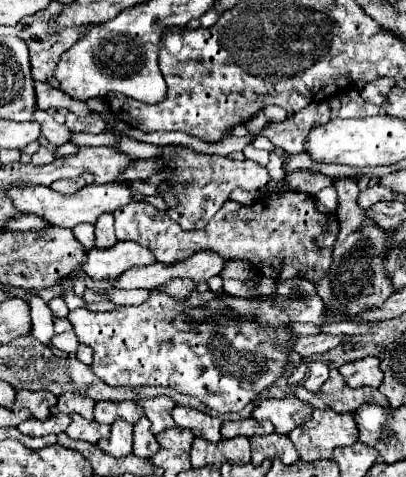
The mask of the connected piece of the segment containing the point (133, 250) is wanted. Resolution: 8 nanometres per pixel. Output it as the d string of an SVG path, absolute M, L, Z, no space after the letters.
M118 242L108 250L88 250L88 260L82 264L82 270L96 280L112 280L132 266L148 266L152 262L156 262L156 258L152 258L152 252L144 250L144 246L136 242Z

